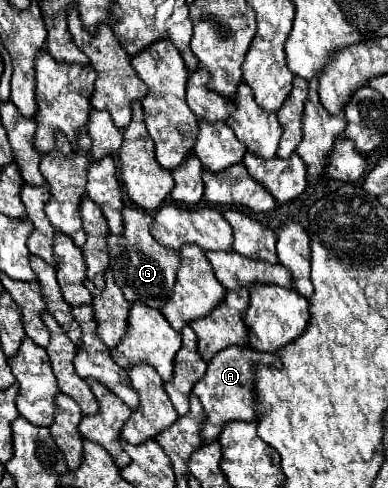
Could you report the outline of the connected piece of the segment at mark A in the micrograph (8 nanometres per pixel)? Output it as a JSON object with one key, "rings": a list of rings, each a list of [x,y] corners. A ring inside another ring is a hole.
{"rings":[[[251,345],[247,347],[227,347],[223,351],[219,351],[219,355],[215,355],[215,359],[211,359],[211,363],[207,363],[207,371],[205,377],[201,381],[195,383],[193,391],[195,395],[201,399],[203,409],[207,419],[203,421],[205,425],[201,427],[201,435],[203,441],[211,443],[219,439],[221,427],[227,421],[257,421],[255,415],[255,397],[251,395],[251,383],[253,383],[253,363],[263,363],[265,359],[261,359],[261,353],[255,351]]]}

